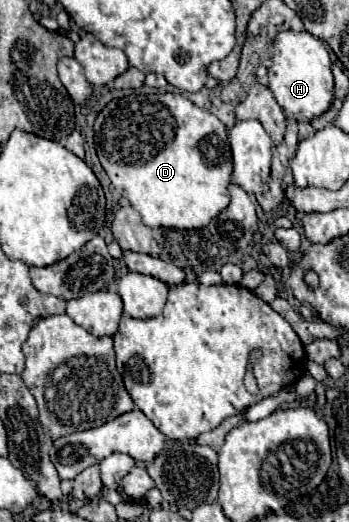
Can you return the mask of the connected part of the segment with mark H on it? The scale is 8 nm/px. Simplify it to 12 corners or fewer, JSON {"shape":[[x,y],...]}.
{"shape":[[309,32],[273,40],[269,90],[309,122],[333,100],[331,58]]}

